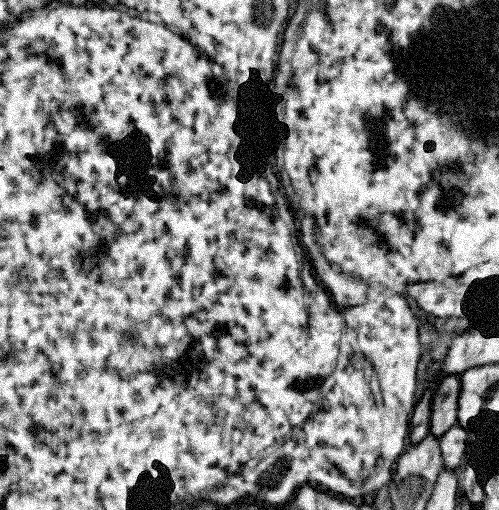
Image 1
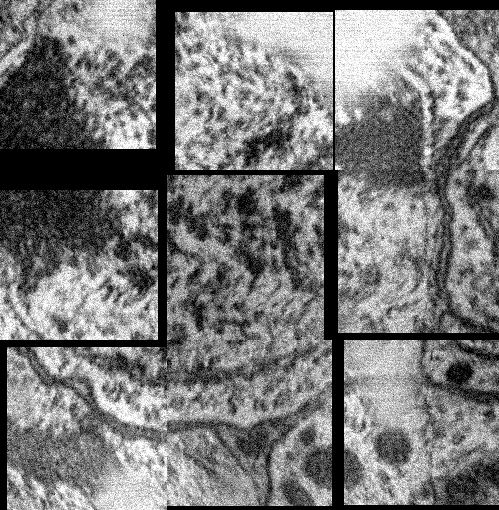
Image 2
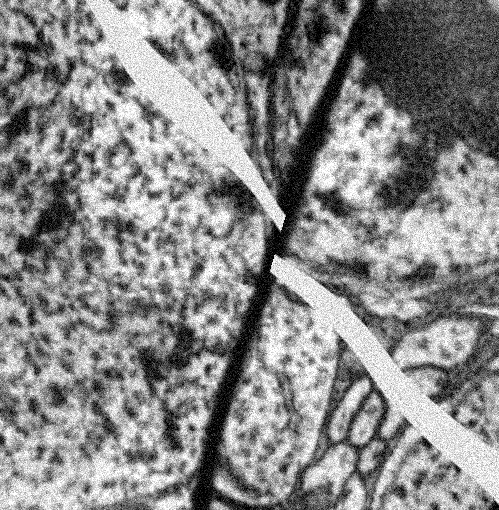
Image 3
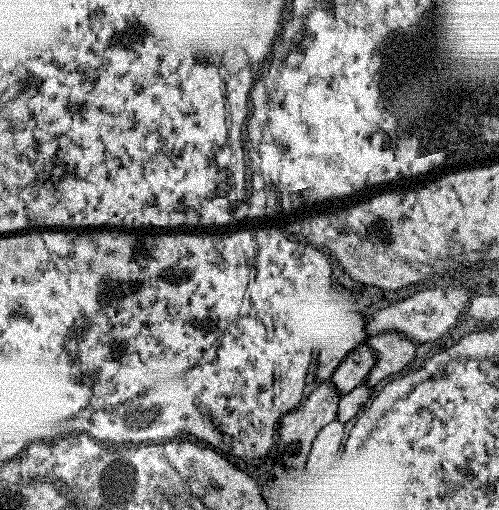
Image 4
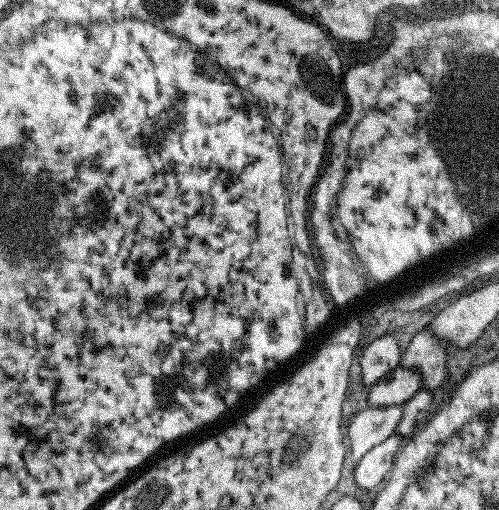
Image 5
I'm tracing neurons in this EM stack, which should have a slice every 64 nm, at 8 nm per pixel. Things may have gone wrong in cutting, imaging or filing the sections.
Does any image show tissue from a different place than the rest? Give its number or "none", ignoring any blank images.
2

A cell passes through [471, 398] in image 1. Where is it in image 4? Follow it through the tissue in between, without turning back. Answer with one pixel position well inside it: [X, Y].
[393, 352]

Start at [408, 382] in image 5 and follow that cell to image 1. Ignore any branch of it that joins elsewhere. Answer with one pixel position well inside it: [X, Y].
[443, 404]

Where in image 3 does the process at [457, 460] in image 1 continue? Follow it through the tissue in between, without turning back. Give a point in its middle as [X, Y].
[370, 457]

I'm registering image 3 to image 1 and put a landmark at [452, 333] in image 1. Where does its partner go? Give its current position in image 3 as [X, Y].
[387, 337]

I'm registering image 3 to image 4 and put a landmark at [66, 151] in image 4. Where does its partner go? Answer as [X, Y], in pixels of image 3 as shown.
[62, 196]

